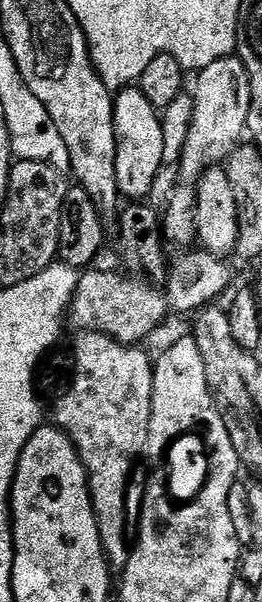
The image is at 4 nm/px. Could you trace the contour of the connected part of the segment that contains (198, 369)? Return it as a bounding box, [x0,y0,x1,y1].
[153,335,232,446]

